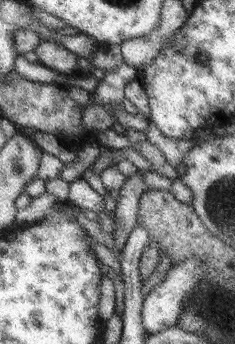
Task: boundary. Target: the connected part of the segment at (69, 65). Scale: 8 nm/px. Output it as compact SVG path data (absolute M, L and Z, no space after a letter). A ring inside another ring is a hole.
M41 39L34 52L39 63L57 71L60 76L69 75L77 68L77 55L55 41Z

